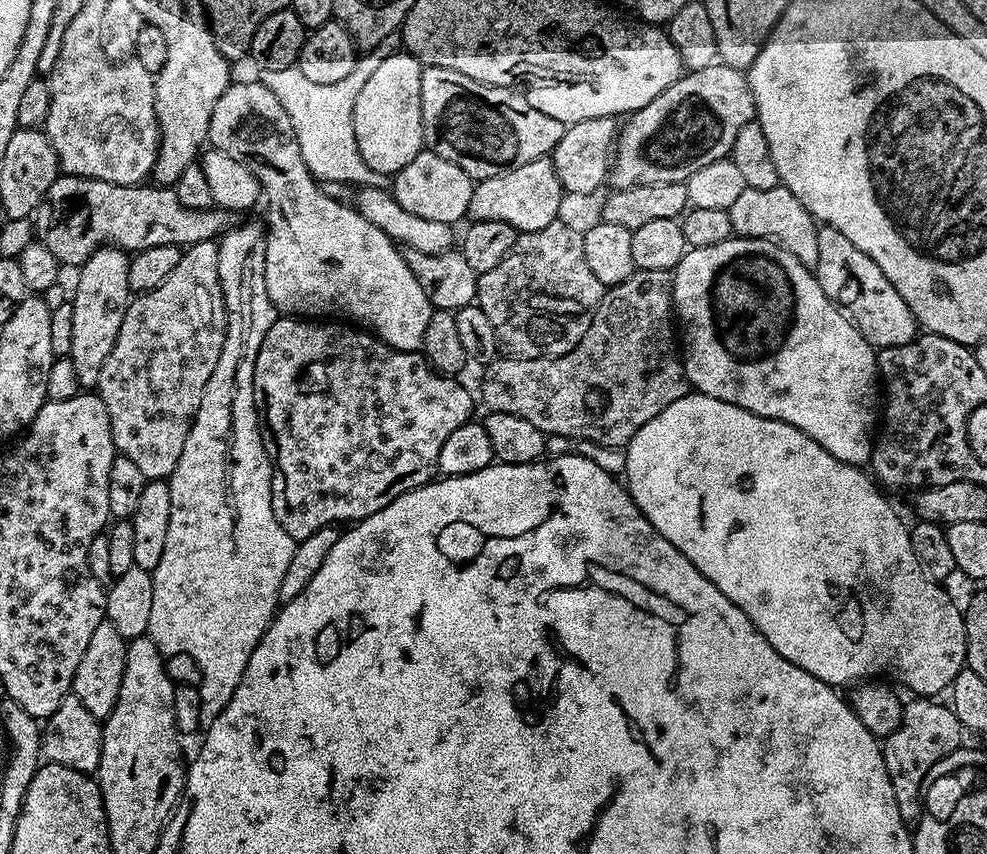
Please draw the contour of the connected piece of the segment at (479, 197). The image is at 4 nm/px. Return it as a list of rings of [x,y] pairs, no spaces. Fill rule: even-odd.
[[[551,159],[526,162],[526,166],[518,166],[506,170],[502,174],[488,176],[484,180],[475,181],[470,194],[468,216],[472,220],[501,220],[510,222],[517,233],[542,230],[542,226],[550,226],[561,215],[560,203],[566,199],[564,187],[558,182],[558,174],[554,170]]]

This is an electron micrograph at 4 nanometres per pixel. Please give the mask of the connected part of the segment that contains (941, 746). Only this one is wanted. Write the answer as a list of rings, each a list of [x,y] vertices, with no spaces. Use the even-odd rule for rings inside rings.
[[[912,698],[912,701],[907,701],[898,730],[882,740],[886,774],[890,774],[890,786],[894,786],[894,802],[898,802],[898,814],[902,814],[902,822],[909,826],[920,823],[926,774],[930,774],[930,770],[934,770],[942,758],[949,756],[962,744],[962,727],[958,718],[947,703],[940,702],[936,698]]]

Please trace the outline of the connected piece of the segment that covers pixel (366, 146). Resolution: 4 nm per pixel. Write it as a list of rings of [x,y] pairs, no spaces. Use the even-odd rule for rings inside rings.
[[[401,50],[390,58],[386,58],[370,74],[370,78],[358,90],[358,98],[354,102],[354,138],[358,138],[358,154],[362,154],[362,162],[370,166],[378,174],[386,174],[389,178],[401,172],[425,147],[422,130],[422,74],[424,68],[415,55]]]

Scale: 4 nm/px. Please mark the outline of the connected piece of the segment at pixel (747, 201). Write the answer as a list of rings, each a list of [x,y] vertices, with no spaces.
[[[783,186],[774,190],[754,190],[745,188],[742,194],[738,194],[738,199],[734,201],[734,206],[728,208],[730,214],[730,226],[737,236],[746,238],[762,238],[782,246],[802,266],[815,270],[818,266],[818,221],[790,194],[790,190]]]

